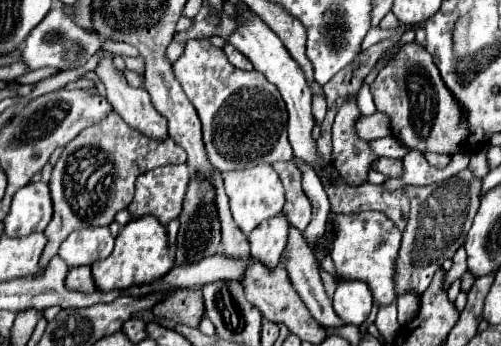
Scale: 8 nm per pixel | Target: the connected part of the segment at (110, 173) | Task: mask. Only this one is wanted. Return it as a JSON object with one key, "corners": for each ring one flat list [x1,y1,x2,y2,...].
{"corners":[[110,113,106,121,100,121,98,125,92,125,84,129,74,141,70,141,58,163,52,169,50,177,50,195,54,203,54,215,48,227,44,229,44,235,48,237,48,243,44,247,44,253,40,257,40,269,44,269,50,259,58,253,60,243,76,229,86,227,98,227,98,225,110,225,114,221,114,215,128,207,128,203,134,197,134,181,140,173,146,173,154,167,162,167,168,163,184,163,186,153,174,145,172,139,168,141,150,141,148,137,142,137,142,133,130,129,118,113]]}

